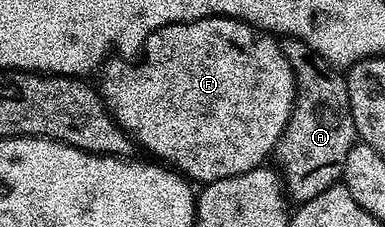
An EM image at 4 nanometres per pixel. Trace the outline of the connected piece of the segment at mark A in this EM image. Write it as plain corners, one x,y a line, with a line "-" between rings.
282,36
278,45
284,58
288,58
288,66
292,66
294,109
272,156
278,159
276,168
287,197
301,202
316,198
316,194
324,194
324,190
335,187
341,181
348,150
352,150
356,143
356,133
345,75
300,38

